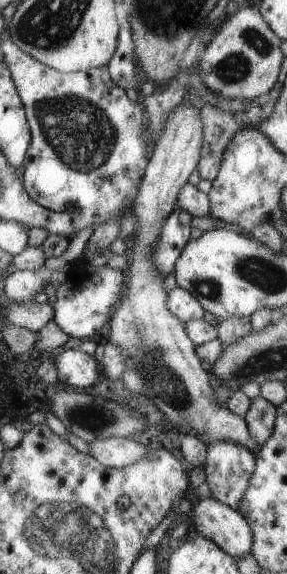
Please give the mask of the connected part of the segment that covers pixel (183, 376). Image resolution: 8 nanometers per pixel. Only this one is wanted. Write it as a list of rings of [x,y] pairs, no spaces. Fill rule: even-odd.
[[[187,96],[180,101],[165,116],[160,134],[155,140],[153,151],[150,155],[149,166],[142,176],[141,188],[133,200],[133,215],[137,220],[137,235],[134,236],[132,249],[127,253],[128,266],[126,268],[127,280],[123,284],[123,297],[119,300],[118,308],[108,324],[110,331],[108,343],[119,346],[125,358],[125,367],[122,382],[126,392],[146,396],[154,406],[157,406],[165,418],[176,428],[180,436],[190,435],[198,438],[204,444],[230,441],[237,445],[245,446],[252,454],[256,454],[259,444],[249,435],[248,425],[243,417],[232,414],[224,403],[219,403],[212,394],[211,380],[200,366],[199,356],[196,354],[195,344],[186,334],[186,328],[167,308],[168,294],[162,290],[164,277],[153,266],[152,254],[156,247],[155,240],[159,237],[161,226],[170,211],[175,208],[177,196],[186,184],[192,170],[197,168],[198,159],[201,158],[201,144],[204,138],[202,132],[203,122],[199,115],[199,101]]]

